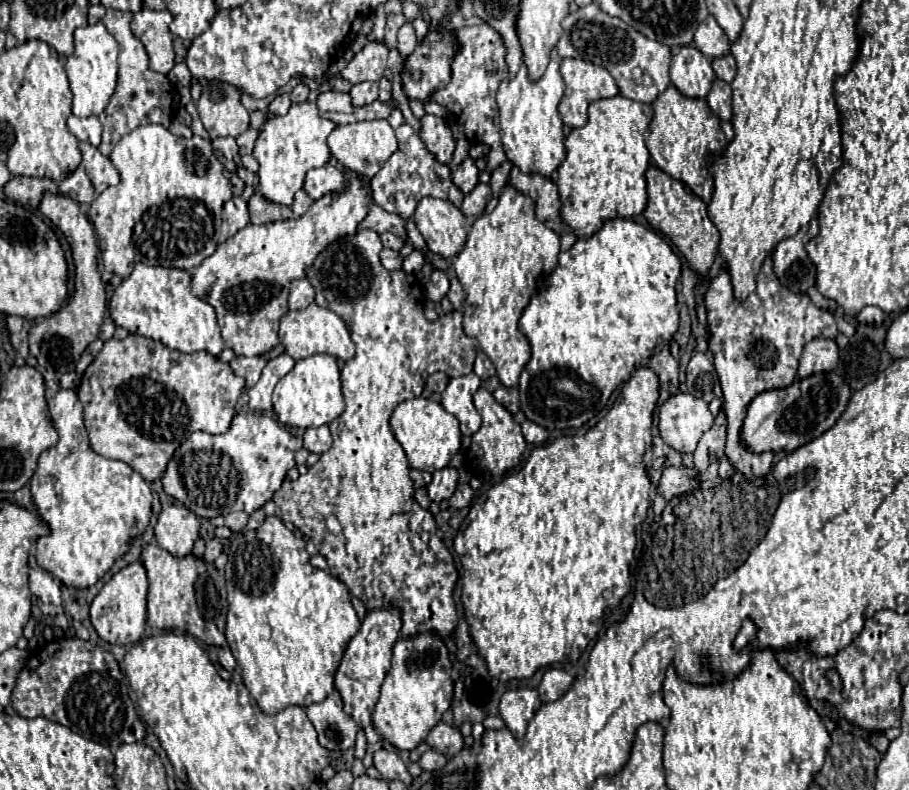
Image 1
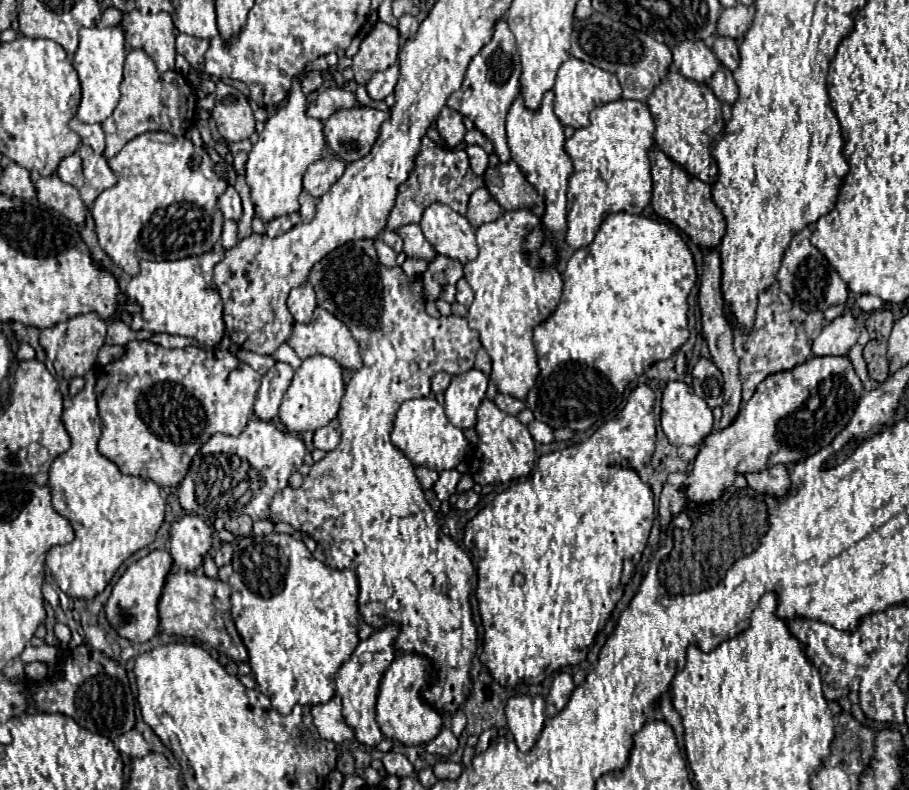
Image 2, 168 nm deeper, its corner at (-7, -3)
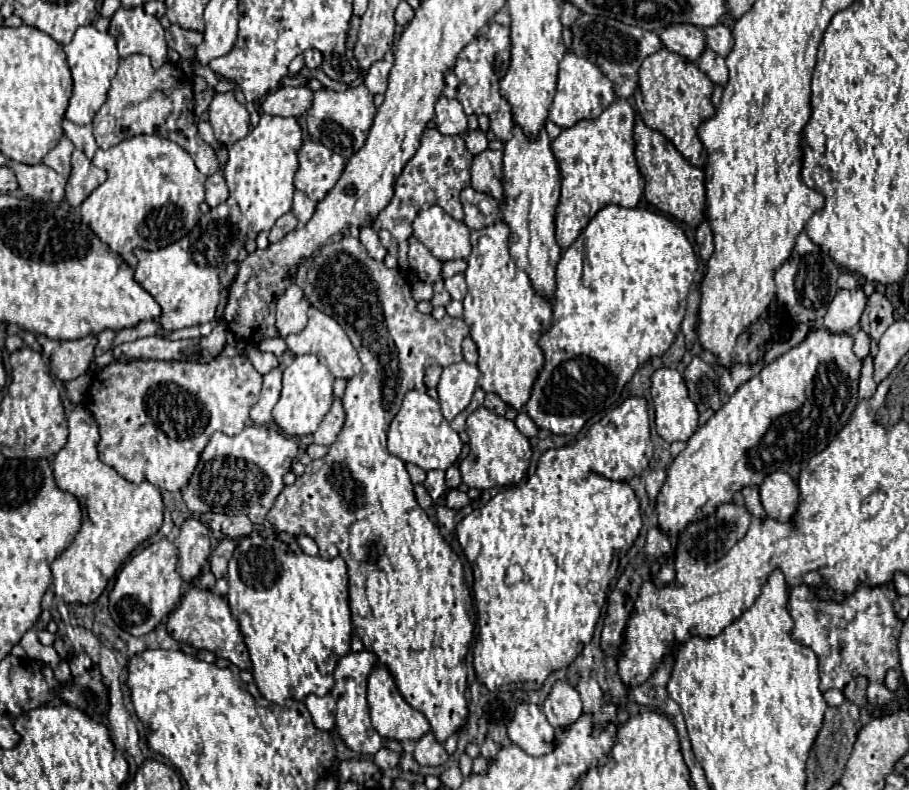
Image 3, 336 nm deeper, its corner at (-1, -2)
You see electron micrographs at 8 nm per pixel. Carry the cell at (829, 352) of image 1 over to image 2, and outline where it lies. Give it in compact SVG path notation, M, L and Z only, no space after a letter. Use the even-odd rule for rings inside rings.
M846 308L838 318L822 328L812 344L812 354L816 356L846 356L860 336L860 324Z

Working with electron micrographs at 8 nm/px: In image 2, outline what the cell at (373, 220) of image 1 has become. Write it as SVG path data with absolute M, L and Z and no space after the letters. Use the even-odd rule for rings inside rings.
M408 224L398 230L400 238L404 240L404 252L408 258L422 258L426 262L432 262L436 258L434 248L426 238L422 238L422 230L418 224Z

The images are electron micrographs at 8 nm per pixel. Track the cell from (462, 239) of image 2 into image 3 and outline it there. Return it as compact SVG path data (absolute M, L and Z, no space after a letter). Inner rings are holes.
M438 205L418 213L414 221L414 237L440 261L466 259L472 251L470 229L444 213Z

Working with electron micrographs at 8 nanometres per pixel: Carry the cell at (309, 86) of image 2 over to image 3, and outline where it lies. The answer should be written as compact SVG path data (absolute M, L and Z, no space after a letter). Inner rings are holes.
M306 51L303 54L304 61L306 61L306 67L308 69L320 69L322 67L323 62L323 54L320 51Z

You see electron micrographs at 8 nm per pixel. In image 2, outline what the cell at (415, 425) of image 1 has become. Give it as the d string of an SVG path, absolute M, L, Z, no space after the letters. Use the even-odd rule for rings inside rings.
M416 398L400 406L394 420L392 444L400 452L404 452L414 466L426 466L436 472L454 470L462 462L468 446L462 430L448 420L444 408L436 402L436 398Z

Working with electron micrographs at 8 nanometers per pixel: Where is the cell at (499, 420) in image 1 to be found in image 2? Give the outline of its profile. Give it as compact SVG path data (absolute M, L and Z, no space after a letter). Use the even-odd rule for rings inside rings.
M484 400L476 412L474 430L478 434L477 448L474 452L480 452L482 458L473 458L469 470L471 474L482 470L482 476L488 484L504 484L504 482L512 482L512 480L518 480L518 478L530 474L530 470L534 468L534 460L536 460L534 440L532 440L528 428L516 416L506 414L506 412L498 410L494 402Z

